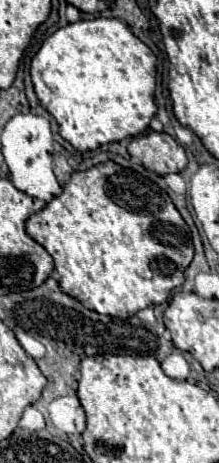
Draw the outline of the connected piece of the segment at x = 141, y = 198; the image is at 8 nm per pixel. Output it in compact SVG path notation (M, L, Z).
M111 160L101 162L101 164L95 164L89 170L73 172L71 178L69 178L69 182L63 186L63 192L59 196L55 196L51 202L47 202L47 206L43 210L39 210L39 212L35 212L33 216L27 218L27 234L35 242L39 242L53 256L55 270L59 272L59 286L61 286L61 290L65 294L77 298L85 308L95 310L99 314L107 314L107 316L133 316L135 312L139 312L139 310L143 310L147 306L163 304L169 298L169 292L173 288L179 288L183 284L183 280L185 280L183 272L185 272L185 268L193 260L193 244L191 244L191 238L189 238L189 232L187 232L187 224L181 218L181 214L177 212L177 208L173 206L169 194L163 188L159 188L157 184L149 182L139 172L135 172L131 168L123 168L123 166L119 166L119 164L111 162Z

